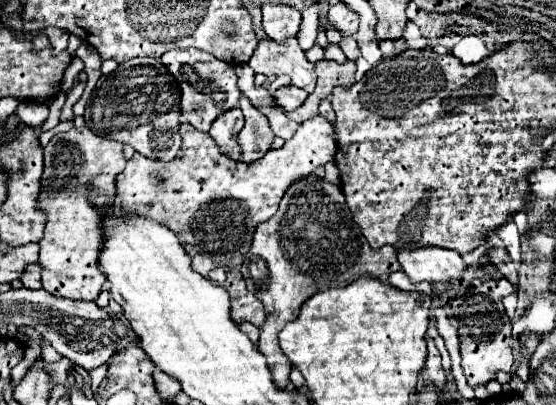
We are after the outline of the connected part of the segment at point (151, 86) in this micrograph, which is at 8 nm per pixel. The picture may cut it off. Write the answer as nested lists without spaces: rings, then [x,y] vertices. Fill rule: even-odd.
[[[137,57],[119,65],[113,73],[103,75],[85,107],[87,127],[101,137],[111,137],[115,141],[131,145],[135,151],[149,159],[173,161],[181,149],[179,135],[179,103],[181,89],[179,83],[171,77],[169,69],[161,65],[159,59]]]

